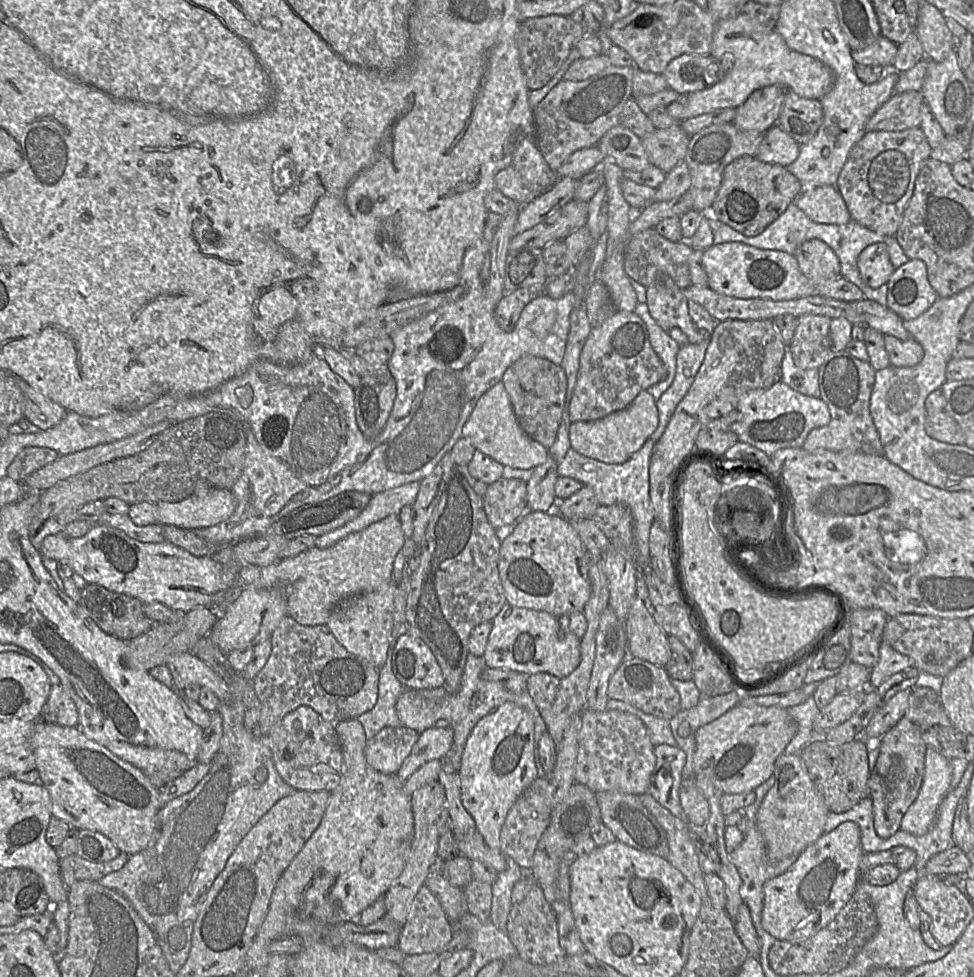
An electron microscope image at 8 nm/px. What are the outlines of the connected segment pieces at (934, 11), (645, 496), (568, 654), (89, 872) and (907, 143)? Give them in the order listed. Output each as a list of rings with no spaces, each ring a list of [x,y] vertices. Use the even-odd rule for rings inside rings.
[[[922,2],[914,29],[930,62],[942,62],[954,50],[955,38],[946,25],[943,14],[933,5]]]
[[[645,442],[627,461],[620,464],[607,464],[571,449],[557,467],[559,477],[570,477],[590,486],[600,505],[623,504],[631,512],[636,543],[636,564],[638,571],[650,571],[649,535],[655,521],[654,510],[649,497],[649,466],[654,446]]]
[[[507,603],[491,623],[492,629],[482,655],[486,668],[507,668],[527,675],[546,672],[563,677],[573,672],[581,661],[581,638],[563,628],[560,617],[546,611]]]
[[[121,852],[110,861],[91,862],[74,854],[60,859],[61,877],[68,888],[76,881],[99,881],[107,874],[120,870],[128,858],[128,854]]]
[[[920,128],[866,131],[851,149],[835,184],[852,220],[879,235],[895,236],[921,165],[930,158],[931,152]]]

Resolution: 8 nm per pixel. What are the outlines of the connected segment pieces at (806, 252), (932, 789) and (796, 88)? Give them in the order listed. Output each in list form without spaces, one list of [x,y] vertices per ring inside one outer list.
[[[820,239],[804,241],[793,255],[797,259],[801,272],[815,283],[840,276],[840,262],[837,255]]]
[[[926,748],[921,788],[904,814],[900,830],[917,836],[929,830],[940,804],[951,789],[951,774],[949,759],[932,748]]]
[[[745,13],[719,21],[715,25],[710,55],[721,64],[722,79],[705,89],[687,94],[685,103],[679,99],[669,103],[667,112],[679,122],[721,108],[736,108],[753,91],[773,84],[783,84],[800,97],[820,100],[832,89],[835,82],[835,75],[828,66],[814,57],[792,51],[775,29],[763,27]]]

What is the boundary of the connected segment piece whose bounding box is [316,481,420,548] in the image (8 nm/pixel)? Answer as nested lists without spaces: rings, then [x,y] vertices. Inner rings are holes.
[[[420,481],[405,484],[372,496],[368,505],[353,520],[340,528],[316,537],[316,546],[328,548],[351,533],[359,532],[389,515],[398,515],[404,506],[411,506],[419,492]]]

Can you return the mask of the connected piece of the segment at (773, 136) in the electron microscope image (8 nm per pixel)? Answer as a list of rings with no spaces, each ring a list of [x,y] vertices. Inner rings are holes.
[[[775,124],[764,133],[755,157],[762,162],[787,167],[796,160],[799,149],[800,144]]]

